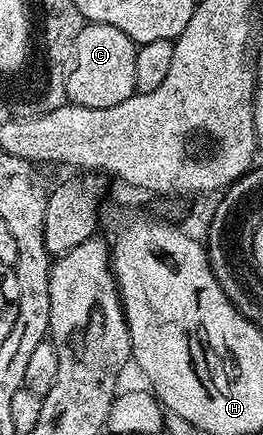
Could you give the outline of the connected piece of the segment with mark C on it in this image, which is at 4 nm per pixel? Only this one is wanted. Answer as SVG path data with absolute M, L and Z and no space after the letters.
M86 22L76 41L76 62L68 78L67 98L71 104L107 108L124 102L136 91L136 54L134 41L116 26Z

